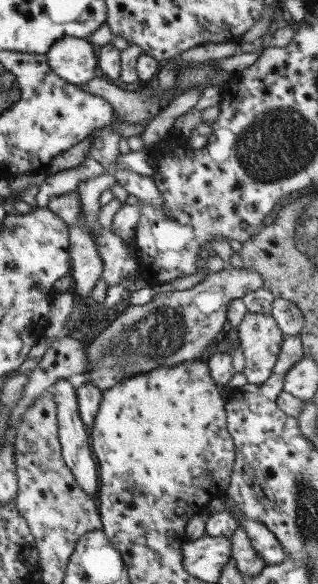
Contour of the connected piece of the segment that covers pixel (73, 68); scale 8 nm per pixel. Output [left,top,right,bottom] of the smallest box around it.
[45,36,96,85]

